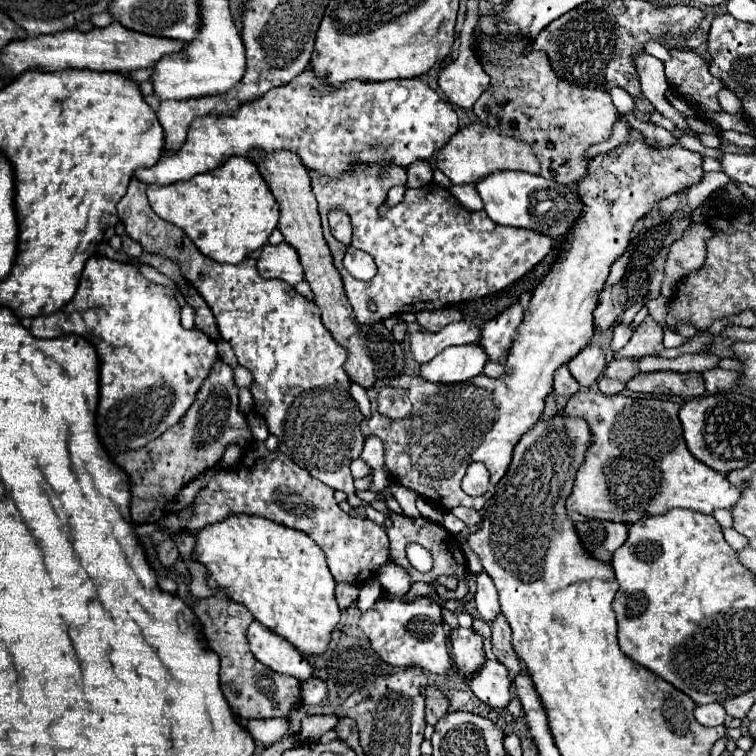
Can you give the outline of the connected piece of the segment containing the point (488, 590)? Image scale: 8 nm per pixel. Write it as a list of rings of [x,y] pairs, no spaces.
[[[480,571],[480,573],[476,573],[476,581],[478,581],[478,591],[474,595],[476,609],[482,619],[494,621],[500,611],[500,605],[498,605],[498,593],[492,583],[492,577],[488,573]]]

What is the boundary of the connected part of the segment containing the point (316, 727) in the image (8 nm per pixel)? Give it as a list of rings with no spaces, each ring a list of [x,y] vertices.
[[[312,715],[302,719],[300,727],[300,739],[306,743],[316,743],[326,731],[334,729],[338,717],[336,715]]]

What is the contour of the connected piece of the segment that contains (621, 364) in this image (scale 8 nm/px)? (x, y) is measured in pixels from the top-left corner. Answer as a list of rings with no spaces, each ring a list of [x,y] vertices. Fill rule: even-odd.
[[[612,359],[604,373],[608,379],[616,379],[626,383],[632,375],[636,375],[636,359]]]

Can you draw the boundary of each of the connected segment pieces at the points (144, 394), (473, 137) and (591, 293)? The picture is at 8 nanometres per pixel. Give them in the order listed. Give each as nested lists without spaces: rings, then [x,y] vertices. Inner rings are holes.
[[[94,255],[86,261],[78,291],[72,301],[52,315],[34,317],[30,333],[40,339],[54,339],[68,333],[84,337],[86,333],[88,339],[96,345],[100,357],[100,403],[96,425],[98,435],[112,457],[114,451],[118,453],[144,447],[148,441],[174,427],[194,403],[198,389],[218,361],[216,343],[206,333],[196,327],[182,327],[180,305],[174,295],[168,295],[168,291],[156,283],[148,283],[130,263],[114,261],[102,255]]]
[[[470,123],[460,129],[436,155],[436,167],[454,183],[454,185],[476,185],[486,175],[496,171],[526,171],[538,173],[540,163],[534,159],[534,153],[526,143],[518,143],[508,135],[502,135],[484,123]]]
[[[632,129],[632,139],[628,143],[620,143],[616,149],[596,155],[590,161],[590,175],[578,183],[578,195],[584,203],[582,219],[574,229],[570,231],[568,239],[562,241],[562,255],[560,259],[552,265],[552,271],[542,279],[542,283],[536,287],[530,307],[524,315],[524,321],[518,329],[516,341],[512,343],[508,357],[504,361],[506,373],[498,379],[478,375],[470,381],[456,383],[456,385],[434,385],[426,383],[420,377],[394,377],[388,379],[388,385],[396,385],[408,391],[408,397],[412,399],[412,413],[404,421],[390,421],[382,417],[376,411],[374,397],[376,391],[386,383],[384,379],[378,379],[374,387],[366,389],[366,395],[372,399],[372,415],[362,421],[362,435],[364,437],[378,437],[384,443],[384,459],[390,475],[394,479],[400,479],[400,485],[414,489],[418,495],[426,497],[440,509],[452,509],[452,507],[472,507],[480,511],[484,503],[494,495],[496,483],[504,477],[510,461],[512,461],[512,451],[520,437],[532,429],[532,425],[538,421],[538,417],[544,411],[544,399],[552,391],[554,383],[554,371],[570,361],[578,351],[582,351],[592,335],[594,335],[594,321],[592,321],[592,311],[598,303],[598,295],[602,291],[602,285],[610,273],[610,265],[626,251],[630,239],[632,239],[632,229],[638,219],[642,219],[660,199],[678,193],[684,187],[690,187],[702,179],[702,159],[700,153],[692,153],[680,145],[670,147],[670,149],[652,149],[646,145],[642,135]],[[480,461],[486,465],[490,471],[490,489],[480,495],[480,497],[470,497],[462,491],[460,481],[468,469],[470,463]]]

